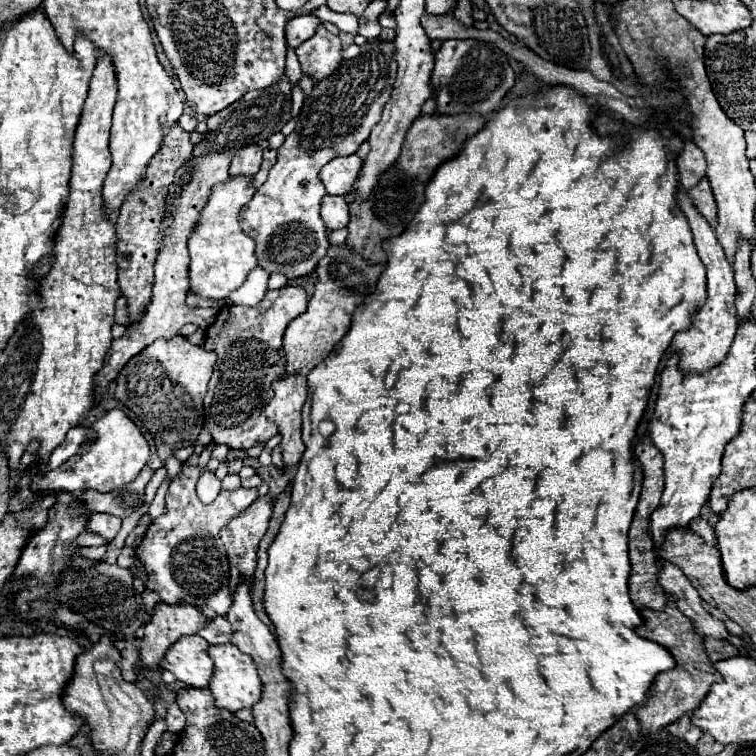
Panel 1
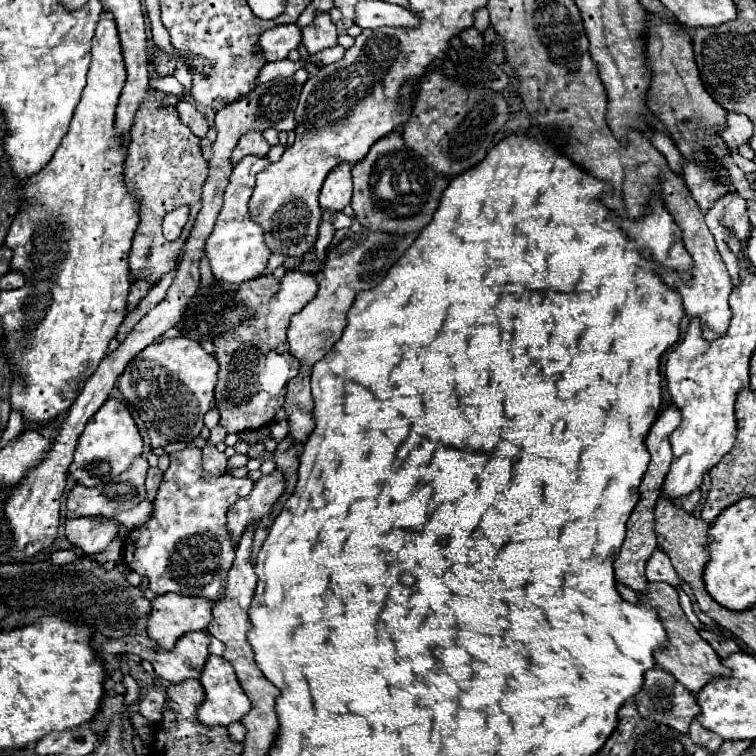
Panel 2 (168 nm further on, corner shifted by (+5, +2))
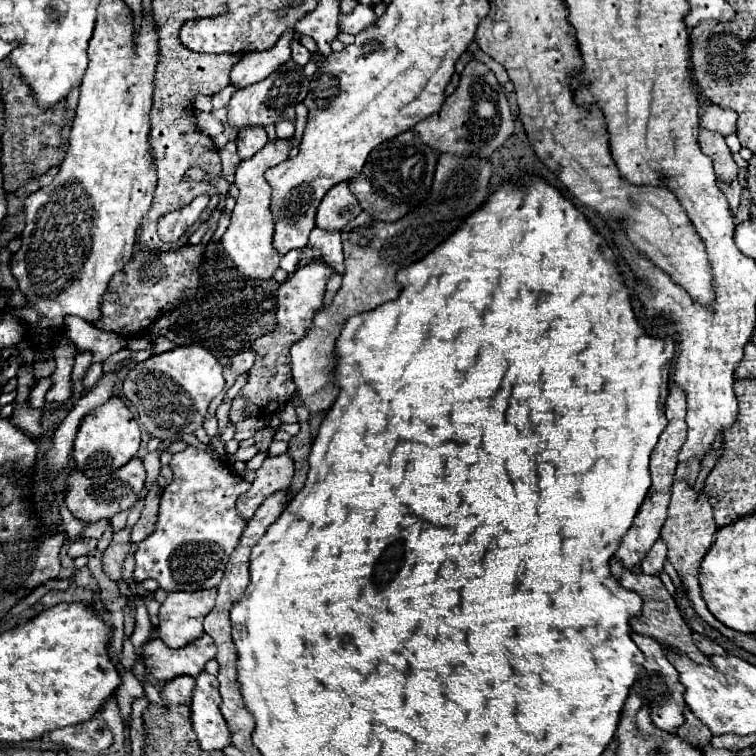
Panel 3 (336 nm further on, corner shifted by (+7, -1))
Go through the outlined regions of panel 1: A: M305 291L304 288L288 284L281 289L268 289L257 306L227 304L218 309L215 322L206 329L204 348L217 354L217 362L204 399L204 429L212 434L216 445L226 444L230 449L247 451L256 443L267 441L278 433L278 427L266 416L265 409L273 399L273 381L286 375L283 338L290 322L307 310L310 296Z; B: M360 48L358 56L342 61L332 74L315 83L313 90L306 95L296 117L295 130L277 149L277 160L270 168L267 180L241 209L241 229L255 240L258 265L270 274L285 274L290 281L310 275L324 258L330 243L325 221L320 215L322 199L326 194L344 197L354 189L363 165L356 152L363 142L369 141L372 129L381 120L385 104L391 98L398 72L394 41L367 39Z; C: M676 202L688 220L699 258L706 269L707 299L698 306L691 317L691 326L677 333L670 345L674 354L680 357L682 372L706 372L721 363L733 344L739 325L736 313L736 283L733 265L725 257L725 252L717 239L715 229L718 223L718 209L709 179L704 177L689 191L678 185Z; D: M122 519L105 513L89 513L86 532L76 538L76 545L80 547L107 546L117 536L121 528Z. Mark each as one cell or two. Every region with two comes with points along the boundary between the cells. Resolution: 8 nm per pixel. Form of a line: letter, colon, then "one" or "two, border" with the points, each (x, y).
A: one
B: two, border (355, 154), (333, 157), (320, 170), (319, 176), (326, 193)
C: two, border (687, 192), (697, 210), (713, 229)
D: two, border (86, 531), (97, 533), (108, 543)

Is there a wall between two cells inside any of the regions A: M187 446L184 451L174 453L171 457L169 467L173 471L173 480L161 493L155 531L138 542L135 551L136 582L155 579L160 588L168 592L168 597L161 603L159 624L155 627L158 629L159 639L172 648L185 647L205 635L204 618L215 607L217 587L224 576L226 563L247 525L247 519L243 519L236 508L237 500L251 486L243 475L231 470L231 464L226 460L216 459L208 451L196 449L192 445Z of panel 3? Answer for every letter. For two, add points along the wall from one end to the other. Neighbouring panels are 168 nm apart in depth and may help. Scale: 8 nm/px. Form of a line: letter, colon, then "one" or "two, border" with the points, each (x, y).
A: two, border (216, 588), (192, 591), (168, 592)

